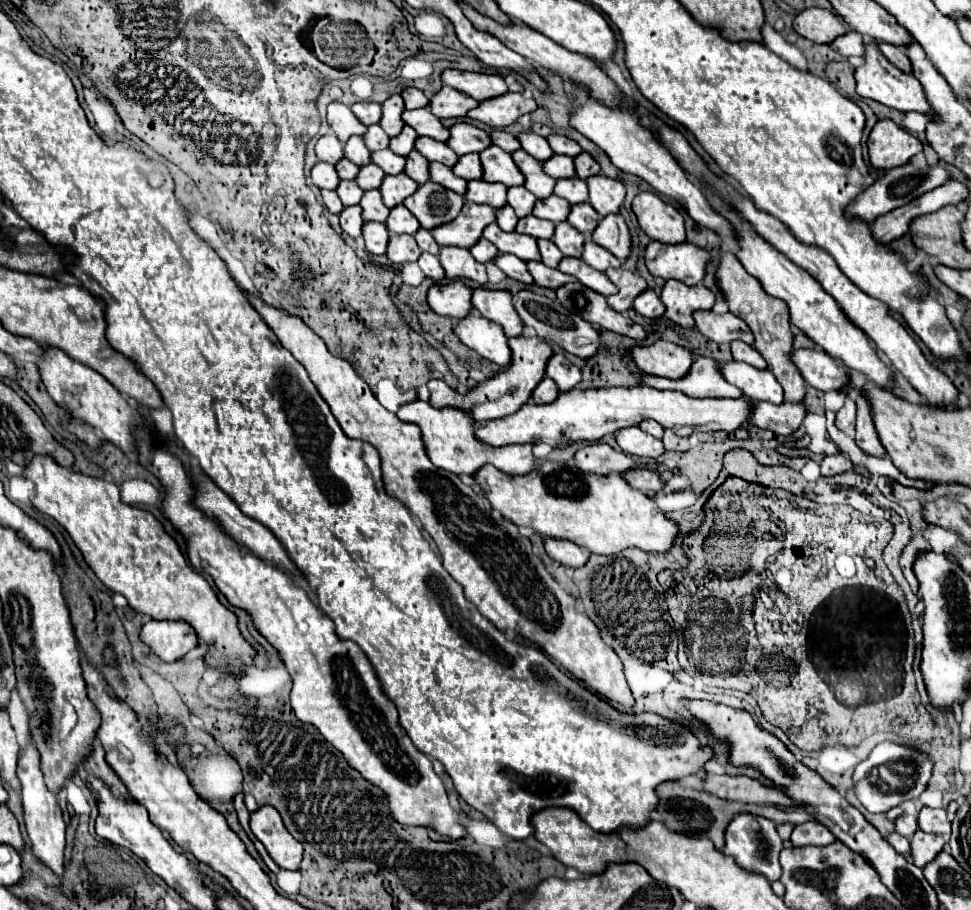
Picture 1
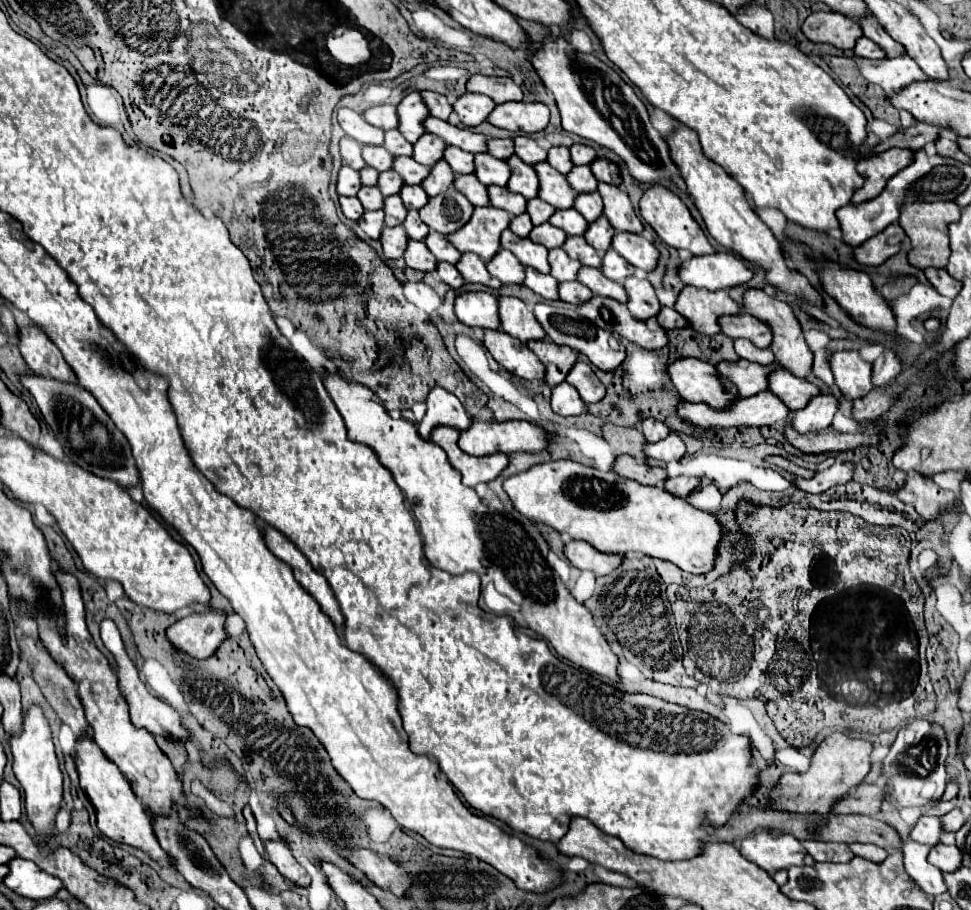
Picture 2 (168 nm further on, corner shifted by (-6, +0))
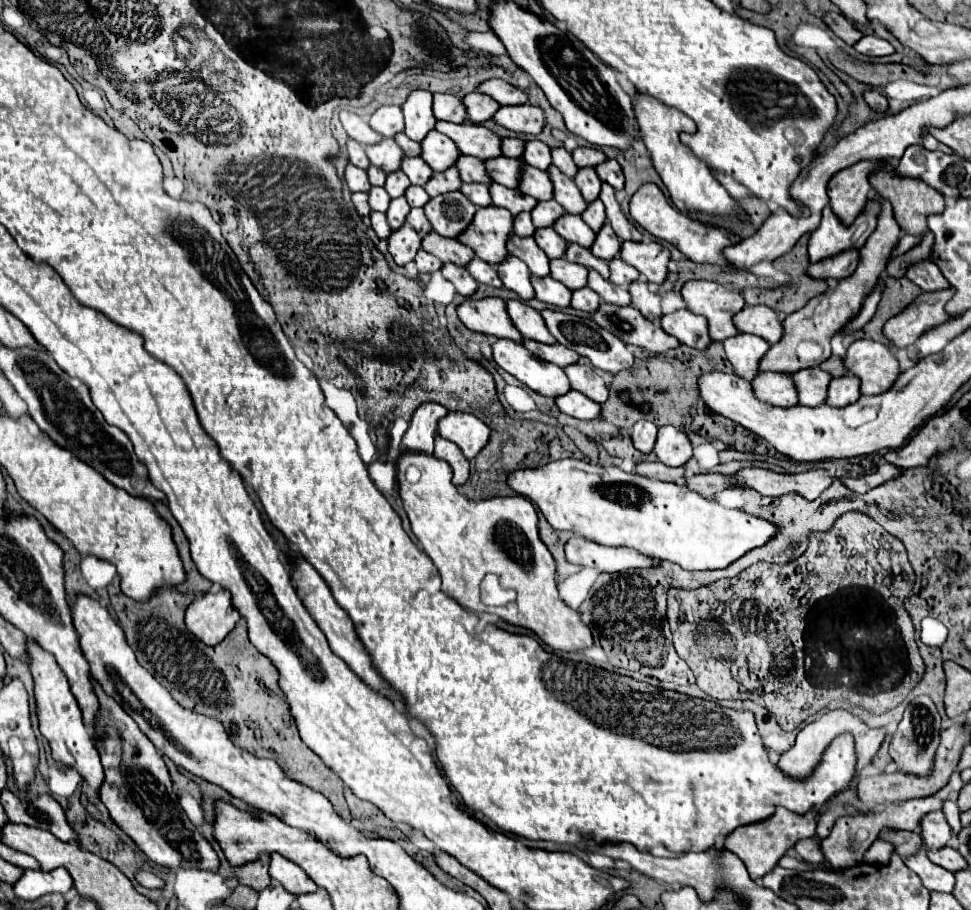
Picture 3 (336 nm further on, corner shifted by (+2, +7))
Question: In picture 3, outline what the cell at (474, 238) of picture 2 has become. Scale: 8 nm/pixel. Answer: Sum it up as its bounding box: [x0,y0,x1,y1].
[457,206,513,264]

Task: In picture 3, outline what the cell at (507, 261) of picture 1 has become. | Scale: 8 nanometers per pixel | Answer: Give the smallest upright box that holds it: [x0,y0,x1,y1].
[531,276,571,308]

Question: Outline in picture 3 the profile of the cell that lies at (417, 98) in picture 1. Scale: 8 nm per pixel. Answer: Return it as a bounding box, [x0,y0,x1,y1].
[433,94,467,122]

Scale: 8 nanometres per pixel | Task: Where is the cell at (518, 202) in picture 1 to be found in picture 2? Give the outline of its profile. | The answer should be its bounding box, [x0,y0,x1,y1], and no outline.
[527,197,557,225]

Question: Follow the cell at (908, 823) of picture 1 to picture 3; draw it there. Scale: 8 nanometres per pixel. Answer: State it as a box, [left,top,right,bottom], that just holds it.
[919,812,951,850]

